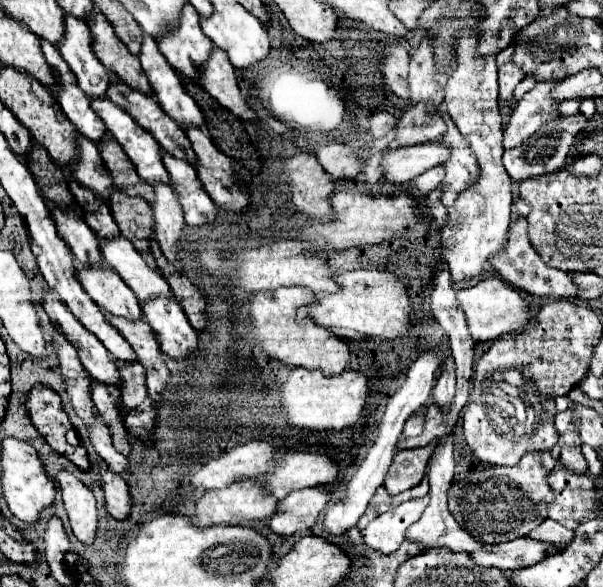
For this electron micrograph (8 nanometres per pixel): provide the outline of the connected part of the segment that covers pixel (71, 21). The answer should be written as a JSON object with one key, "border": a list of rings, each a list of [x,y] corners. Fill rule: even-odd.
{"border":[[[65,18],[65,36],[59,42],[59,52],[63,60],[69,64],[81,90],[89,98],[105,98],[107,86],[111,84],[109,70],[97,60],[91,46],[91,30],[85,22],[77,18]]]}

